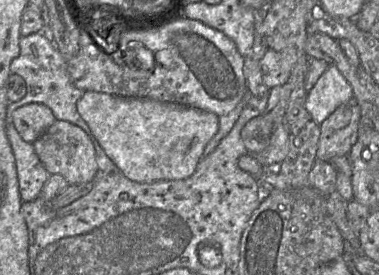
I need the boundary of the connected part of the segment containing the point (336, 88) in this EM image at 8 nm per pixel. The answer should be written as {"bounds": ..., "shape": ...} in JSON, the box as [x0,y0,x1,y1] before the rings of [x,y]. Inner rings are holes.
{"bounds":[305,65,353,125],"shape":[[[330,65],[308,91],[305,108],[320,125],[341,105],[353,101],[353,90],[339,69]]]}

